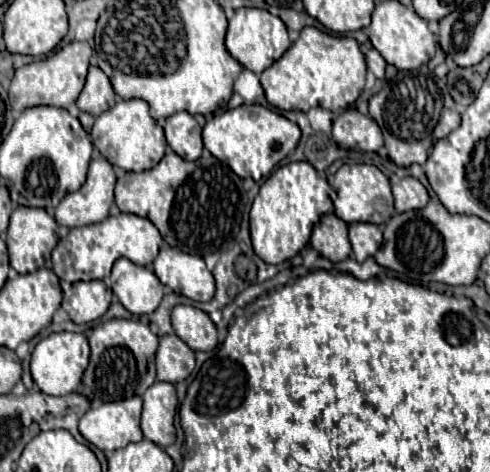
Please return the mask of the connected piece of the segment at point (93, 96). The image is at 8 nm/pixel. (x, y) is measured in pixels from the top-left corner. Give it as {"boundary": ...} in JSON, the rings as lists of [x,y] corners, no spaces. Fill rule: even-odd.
{"boundary":[[[93,62],[89,66],[85,88],[77,98],[77,108],[91,116],[99,116],[101,112],[105,112],[105,108],[111,108],[113,104],[115,104],[113,86],[109,78],[101,72],[101,68]]]}

